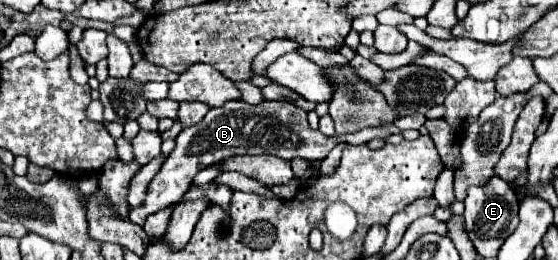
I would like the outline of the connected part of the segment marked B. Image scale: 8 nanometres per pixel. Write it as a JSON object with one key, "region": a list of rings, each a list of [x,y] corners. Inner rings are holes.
{"region":[[[229,101],[223,107],[213,107],[197,125],[185,127],[177,135],[177,147],[165,159],[161,171],[149,183],[149,193],[145,205],[141,209],[131,209],[129,219],[137,225],[143,225],[147,215],[165,209],[167,205],[175,205],[183,199],[187,187],[191,185],[193,177],[217,161],[223,161],[233,155],[275,155],[285,161],[293,157],[301,157],[307,161],[315,161],[317,157],[325,159],[329,151],[345,141],[350,145],[359,145],[372,139],[386,139],[392,134],[401,134],[398,127],[384,125],[383,127],[369,127],[353,134],[325,137],[321,131],[313,131],[307,123],[307,113],[291,101],[261,101],[259,105],[249,105],[245,101]]]}

